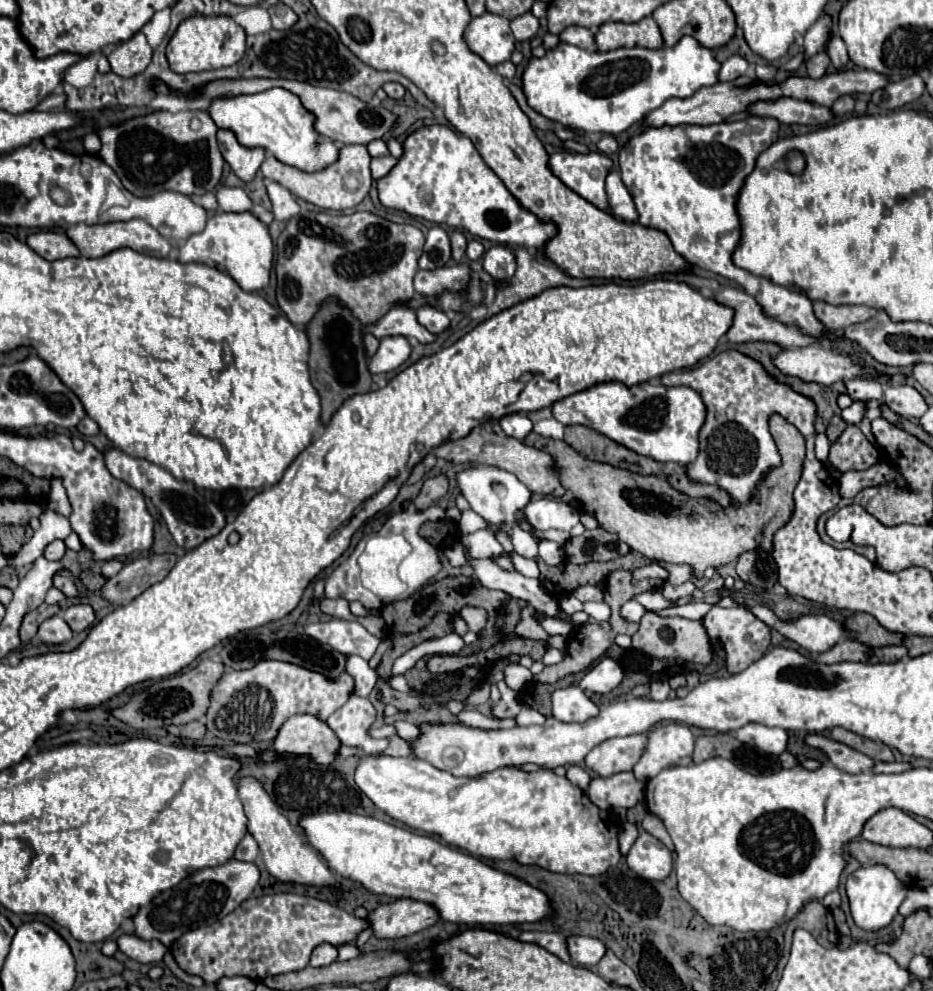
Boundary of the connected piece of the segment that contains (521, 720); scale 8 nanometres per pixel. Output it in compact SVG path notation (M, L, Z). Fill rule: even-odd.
M522 707L522 711L518 713L516 721L518 721L518 725L540 725L540 723L546 721L546 717L540 715L540 713L538 713L536 709L532 709L532 707Z

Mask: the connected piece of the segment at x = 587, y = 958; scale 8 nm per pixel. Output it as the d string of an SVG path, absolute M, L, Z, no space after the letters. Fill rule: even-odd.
M570 935L566 937L568 943L568 951L572 961L576 961L578 965L586 965L588 968L594 968L600 961L600 957L606 951L606 945L594 937L582 937L582 935Z

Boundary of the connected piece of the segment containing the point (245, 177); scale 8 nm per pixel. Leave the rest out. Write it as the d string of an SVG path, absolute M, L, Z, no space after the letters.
M218 129L218 145L232 171L242 181L252 181L264 161L266 151L262 147L244 147L230 129Z

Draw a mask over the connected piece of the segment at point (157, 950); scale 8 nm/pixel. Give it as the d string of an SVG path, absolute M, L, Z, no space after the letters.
M120 935L118 937L118 947L122 953L126 953L130 959L138 961L138 963L160 963L166 947L162 947L162 943L158 941L142 941L134 935Z

